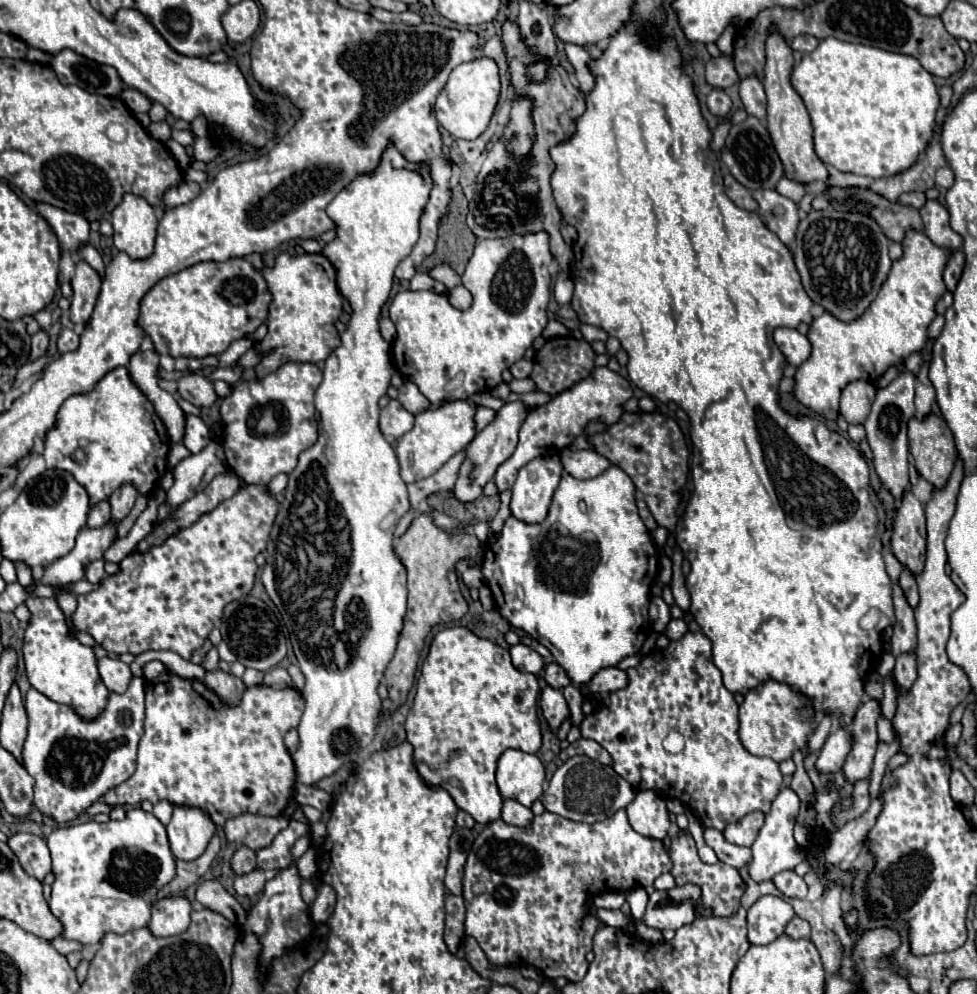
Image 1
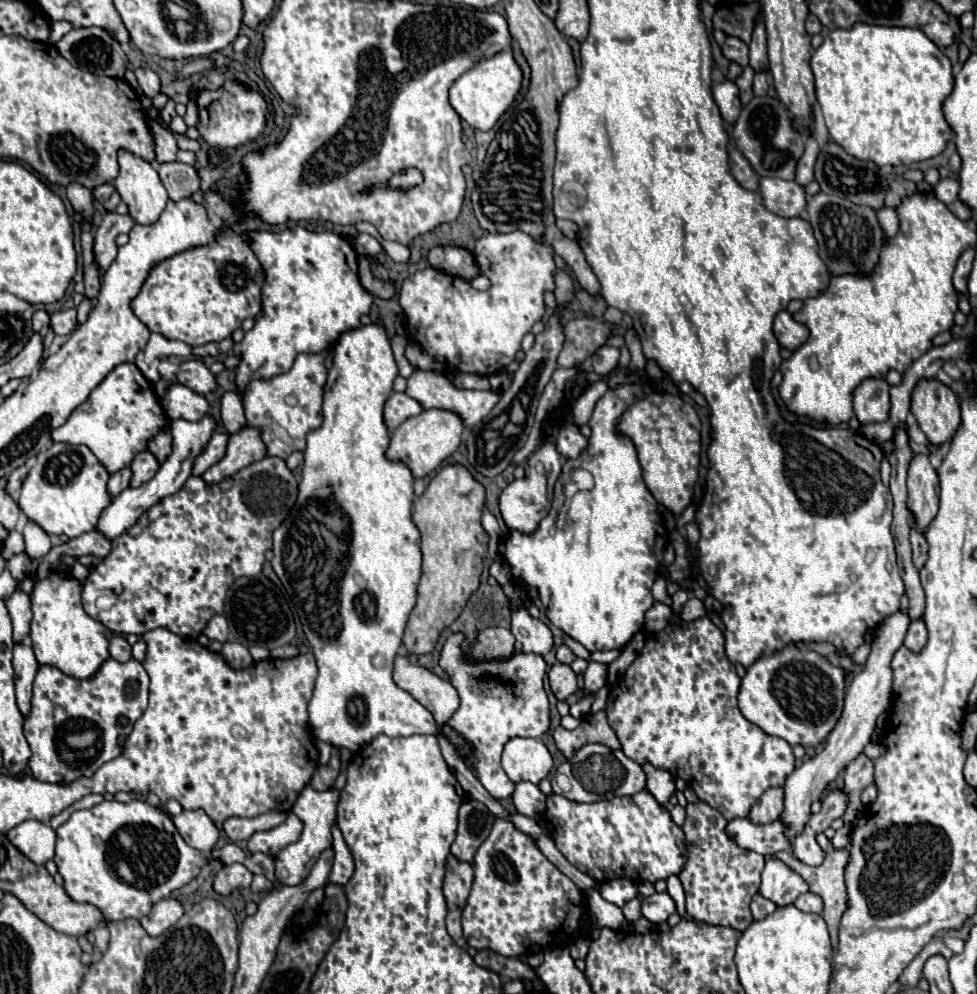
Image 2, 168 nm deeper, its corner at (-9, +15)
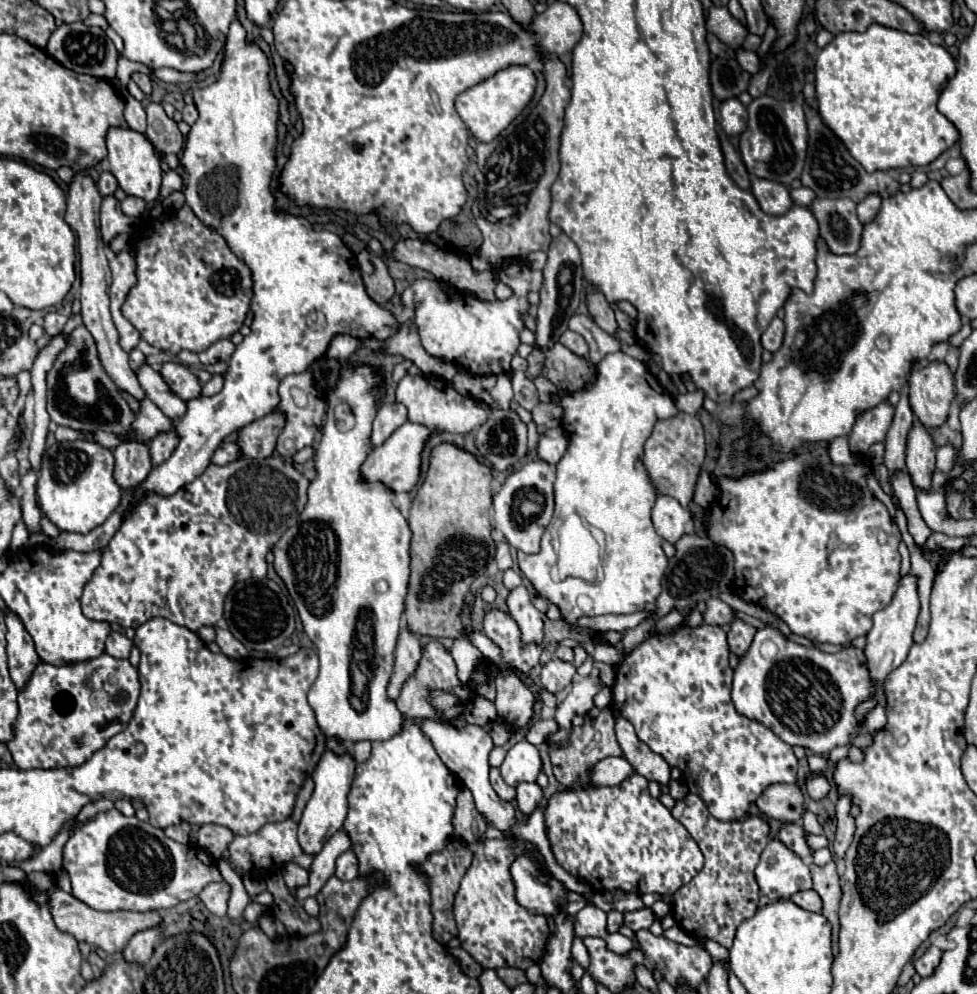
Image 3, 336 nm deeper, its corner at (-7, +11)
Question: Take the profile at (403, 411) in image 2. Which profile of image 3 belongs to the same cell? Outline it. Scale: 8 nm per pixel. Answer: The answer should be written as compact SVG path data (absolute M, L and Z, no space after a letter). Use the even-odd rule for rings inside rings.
M400 402L394 404L380 404L378 414L374 418L372 434L370 434L370 444L380 446L398 426L402 426L408 420L406 406Z

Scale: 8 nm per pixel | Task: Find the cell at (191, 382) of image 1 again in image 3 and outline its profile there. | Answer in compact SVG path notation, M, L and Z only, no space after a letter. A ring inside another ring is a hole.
M166 362L162 364L162 370L160 370L160 376L164 378L164 382L170 386L170 390L182 398L184 402L192 400L192 398L198 398L202 388L200 388L200 382L198 378L182 364L176 364L176 362Z

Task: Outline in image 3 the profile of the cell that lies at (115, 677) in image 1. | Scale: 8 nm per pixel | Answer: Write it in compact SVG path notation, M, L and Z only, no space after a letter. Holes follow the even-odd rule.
M112 632L106 640L106 654L114 656L114 658L128 658L130 648L132 648L132 642L120 632Z

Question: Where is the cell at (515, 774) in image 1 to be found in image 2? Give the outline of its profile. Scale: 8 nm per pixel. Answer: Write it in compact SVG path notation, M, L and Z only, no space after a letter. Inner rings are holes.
M512 738L504 746L502 768L512 782L528 780L532 784L540 784L540 780L544 780L552 770L552 756L550 756L548 748L544 746L544 742L538 740L538 738Z

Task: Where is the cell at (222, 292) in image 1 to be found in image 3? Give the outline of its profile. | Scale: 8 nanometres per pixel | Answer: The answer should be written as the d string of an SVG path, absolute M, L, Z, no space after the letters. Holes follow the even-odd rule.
M184 204L174 214L160 214L158 218L144 220L142 224L138 222L132 248L136 256L136 286L130 288L122 304L122 314L140 332L142 340L162 352L202 352L214 342L230 338L240 330L252 298L250 268L234 256L218 232L204 226L194 216L190 206Z

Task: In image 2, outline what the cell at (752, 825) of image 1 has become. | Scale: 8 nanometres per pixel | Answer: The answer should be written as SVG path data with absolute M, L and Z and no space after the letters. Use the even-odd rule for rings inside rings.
M768 788L760 800L750 808L748 812L748 820L752 824L770 824L774 820L778 820L780 812L784 810L784 804L782 804L782 798L784 798L784 792L782 788Z

